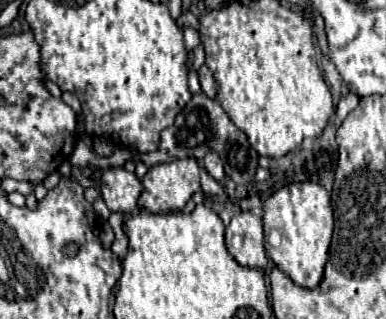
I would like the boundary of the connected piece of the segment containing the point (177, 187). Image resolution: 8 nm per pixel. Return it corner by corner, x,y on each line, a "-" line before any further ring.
193,157
161,163
151,167
141,183
143,193
139,197
139,207
151,213
181,211
191,195
201,189
199,165

